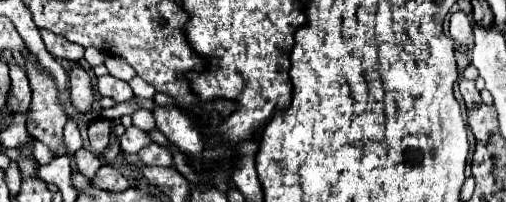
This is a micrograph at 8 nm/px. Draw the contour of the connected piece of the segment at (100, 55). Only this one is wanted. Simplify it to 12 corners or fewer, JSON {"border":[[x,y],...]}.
{"border":[[85,49],[85,59],[91,67],[105,63],[107,53]]}

